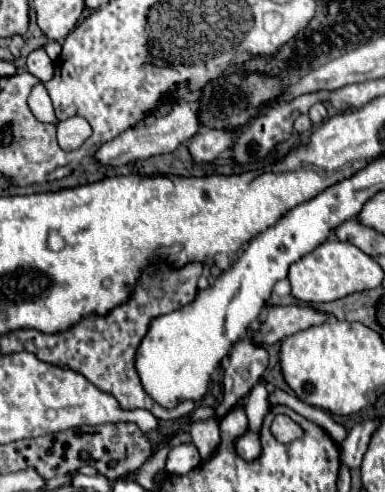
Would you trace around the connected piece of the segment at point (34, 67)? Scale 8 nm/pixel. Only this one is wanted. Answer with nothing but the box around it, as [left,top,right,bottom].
[27,50,53,82]

